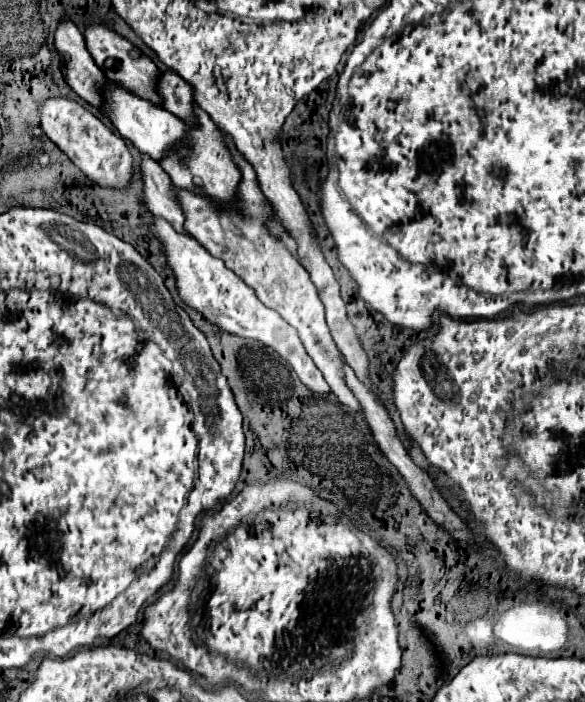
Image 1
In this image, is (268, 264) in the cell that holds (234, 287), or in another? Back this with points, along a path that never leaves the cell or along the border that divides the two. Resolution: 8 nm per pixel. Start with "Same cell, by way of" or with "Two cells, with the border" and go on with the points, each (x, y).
Two cells, with the border (213, 254), (216, 258), (224, 261), (226, 268), (235, 272), (240, 278), (243, 278), (244, 282), (254, 290), (260, 302), (272, 310)

